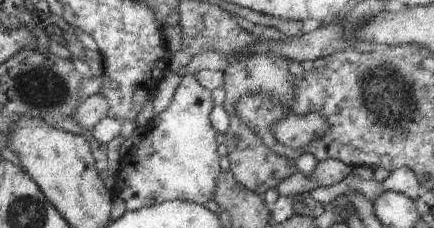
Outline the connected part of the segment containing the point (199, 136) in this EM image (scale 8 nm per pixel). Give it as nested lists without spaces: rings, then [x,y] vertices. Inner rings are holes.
[[[187,73],[177,87],[173,101],[157,118],[147,126],[147,138],[142,138],[135,152],[130,151],[122,158],[118,158],[119,166],[116,185],[119,198],[126,204],[127,211],[136,211],[140,208],[158,205],[167,201],[189,201],[204,205],[214,200],[217,179],[220,177],[219,154],[217,147],[220,143],[216,139],[218,132],[211,124],[210,114],[214,107],[211,91],[198,84],[193,75]]]

